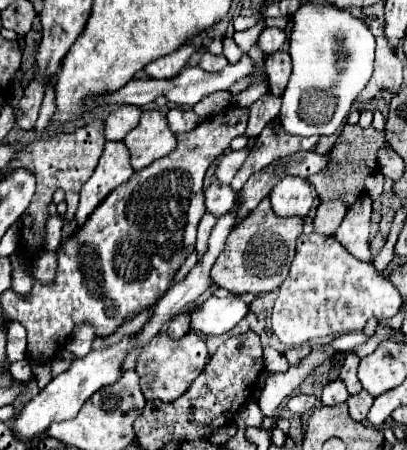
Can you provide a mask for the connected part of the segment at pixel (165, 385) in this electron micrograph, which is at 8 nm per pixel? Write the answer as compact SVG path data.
M160 332L156 338L150 340L150 344L144 346L136 362L136 372L140 376L140 388L144 398L174 402L190 388L194 378L204 370L206 358L208 358L206 342L196 332L188 332L180 340L172 340L166 332Z

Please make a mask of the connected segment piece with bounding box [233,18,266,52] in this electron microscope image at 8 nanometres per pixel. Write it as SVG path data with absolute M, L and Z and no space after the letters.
M258 18L258 22L254 24L254 28L248 28L248 30L241 32L234 32L233 39L236 40L236 44L240 46L242 52L248 52L248 50L252 48L252 44L256 44L258 34L260 34L264 28L266 28L264 18Z

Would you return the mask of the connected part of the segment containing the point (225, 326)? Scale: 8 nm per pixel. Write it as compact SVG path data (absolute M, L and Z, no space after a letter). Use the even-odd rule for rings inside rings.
M210 296L200 308L192 312L190 328L206 336L210 334L220 336L232 330L242 318L246 318L248 308L250 304L242 296L226 296L226 298Z

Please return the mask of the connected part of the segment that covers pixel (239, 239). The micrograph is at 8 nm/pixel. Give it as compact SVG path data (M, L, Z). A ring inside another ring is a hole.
M264 198L240 224L230 232L222 254L216 258L210 278L216 286L232 294L266 294L282 286L296 252L296 240L302 234L302 218L280 218L274 214L270 200Z

